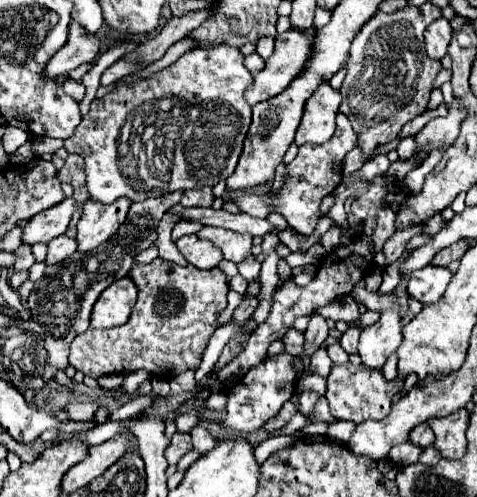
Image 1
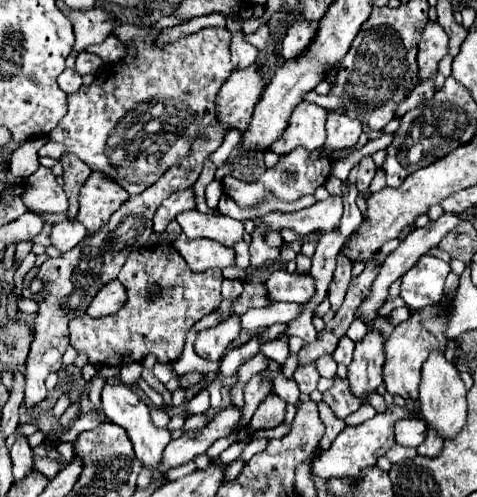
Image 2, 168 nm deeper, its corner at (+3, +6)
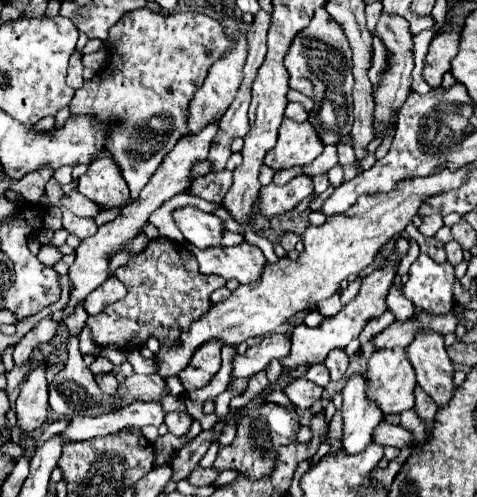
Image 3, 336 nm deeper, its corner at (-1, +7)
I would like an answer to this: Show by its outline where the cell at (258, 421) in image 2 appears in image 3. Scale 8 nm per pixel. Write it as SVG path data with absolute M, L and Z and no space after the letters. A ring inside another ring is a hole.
M264 404L260 408L252 408L250 412L244 412L242 418L238 420L234 442L230 446L220 448L214 468L218 472L236 470L240 476L244 476L248 480L258 480L258 478L270 476L272 468L276 464L278 448L284 444L296 442L298 430L300 430L300 422L298 422L298 414L294 410L286 410L284 406L278 406L278 404Z

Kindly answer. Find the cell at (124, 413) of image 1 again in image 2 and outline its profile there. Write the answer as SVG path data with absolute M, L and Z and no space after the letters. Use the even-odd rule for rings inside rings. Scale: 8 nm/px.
M22 433L16 435L16 443L10 449L10 457L14 467L14 481L18 481L28 473L28 469L32 469L32 447L28 445L26 435Z

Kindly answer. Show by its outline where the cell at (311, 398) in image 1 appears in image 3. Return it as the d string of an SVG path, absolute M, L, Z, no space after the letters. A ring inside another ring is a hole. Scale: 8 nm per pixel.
M304 376L292 380L286 388L284 388L284 394L288 396L288 400L296 406L296 408L302 408L302 410L308 410L316 400L320 400L322 396L322 388L310 380L306 380Z

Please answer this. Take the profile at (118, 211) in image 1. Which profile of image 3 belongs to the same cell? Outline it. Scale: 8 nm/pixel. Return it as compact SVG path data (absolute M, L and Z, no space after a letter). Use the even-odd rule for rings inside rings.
M112 158L94 160L86 174L80 176L78 192L102 208L122 206L130 198L126 180L120 176L120 168Z

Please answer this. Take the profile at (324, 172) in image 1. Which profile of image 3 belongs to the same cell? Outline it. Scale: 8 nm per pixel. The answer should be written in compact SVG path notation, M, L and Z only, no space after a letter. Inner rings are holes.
M298 176L284 186L268 184L268 186L260 188L258 212L264 218L272 220L272 218L282 216L284 212L296 208L310 194L312 194L312 178L308 178L308 176Z

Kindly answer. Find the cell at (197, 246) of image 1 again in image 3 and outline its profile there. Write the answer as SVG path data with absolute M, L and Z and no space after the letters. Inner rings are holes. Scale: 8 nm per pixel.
M192 244L186 248L196 256L202 274L218 274L226 280L238 280L240 284L250 284L260 278L266 258L258 246L252 244L236 244L230 248L206 248L198 250Z

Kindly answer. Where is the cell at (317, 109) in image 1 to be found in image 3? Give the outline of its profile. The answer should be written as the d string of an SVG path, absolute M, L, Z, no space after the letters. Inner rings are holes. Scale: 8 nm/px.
M284 118L280 126L280 136L274 146L264 158L264 164L272 170L284 170L292 166L306 166L316 156L320 156L324 144L320 142L318 134L314 132L310 122L292 122Z

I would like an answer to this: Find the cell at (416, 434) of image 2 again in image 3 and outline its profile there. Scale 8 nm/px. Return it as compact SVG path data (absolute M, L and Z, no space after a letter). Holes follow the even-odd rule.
M378 424L372 432L372 440L376 444L382 444L382 446L396 446L396 448L404 448L410 444L412 436L408 430L404 430L402 426L392 426L392 424Z

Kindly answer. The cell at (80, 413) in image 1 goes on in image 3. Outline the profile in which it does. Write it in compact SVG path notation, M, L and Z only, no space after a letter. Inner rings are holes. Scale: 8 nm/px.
M96 354L94 362L90 364L90 370L92 370L94 374L98 374L98 372L106 372L106 370L112 370L112 368L114 368L114 364L112 364L108 358L104 358L102 354Z

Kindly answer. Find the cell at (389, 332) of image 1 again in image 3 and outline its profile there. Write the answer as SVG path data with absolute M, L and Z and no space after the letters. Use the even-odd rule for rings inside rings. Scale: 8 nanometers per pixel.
M354 374L342 390L342 420L344 438L342 450L346 454L360 454L372 440L372 430L382 422L382 412L376 404L370 404L366 396L366 380L362 374Z

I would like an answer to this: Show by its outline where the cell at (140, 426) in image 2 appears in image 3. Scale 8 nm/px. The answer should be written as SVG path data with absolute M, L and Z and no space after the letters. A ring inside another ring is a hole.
M94 374L94 380L96 384L100 386L100 390L108 396L114 396L116 394L116 388L118 388L118 380L114 378L114 374Z

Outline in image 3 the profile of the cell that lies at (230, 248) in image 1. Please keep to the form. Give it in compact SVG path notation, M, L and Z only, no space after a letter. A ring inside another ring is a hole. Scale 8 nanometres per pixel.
M184 206L172 212L172 218L184 238L196 248L218 246L222 238L222 220L194 206Z

